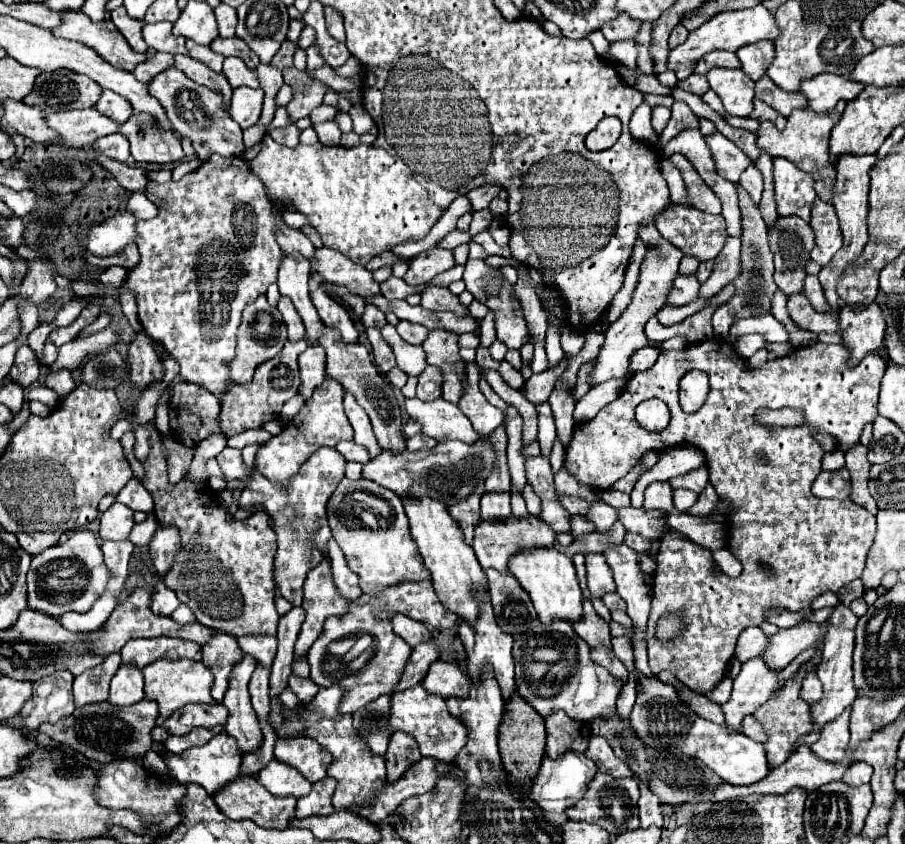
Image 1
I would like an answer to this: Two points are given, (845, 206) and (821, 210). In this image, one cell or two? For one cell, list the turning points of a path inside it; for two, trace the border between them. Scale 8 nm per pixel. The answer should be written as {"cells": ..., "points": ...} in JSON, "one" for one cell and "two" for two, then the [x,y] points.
{"cells":"two","points":[[822,266],[828,266],[828,263],[831,263],[832,257],[836,255],[843,245],[843,233],[831,202]]}

